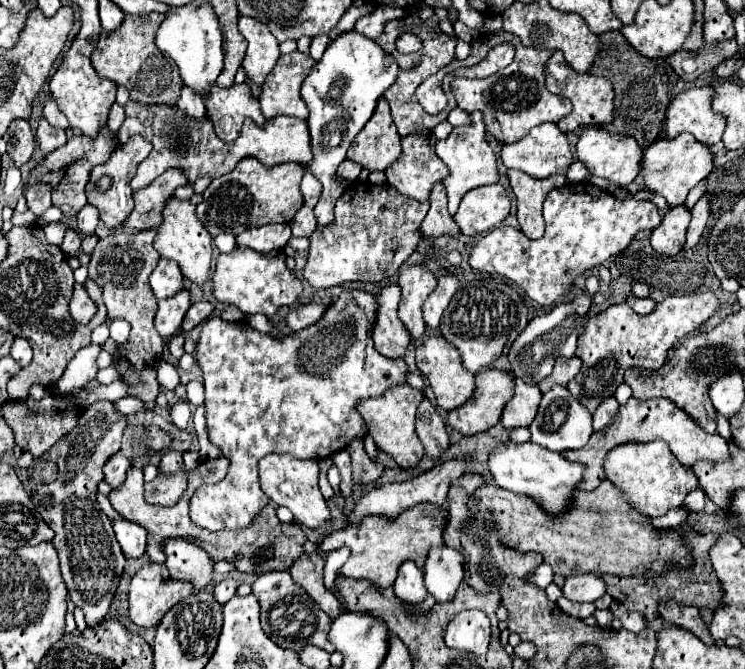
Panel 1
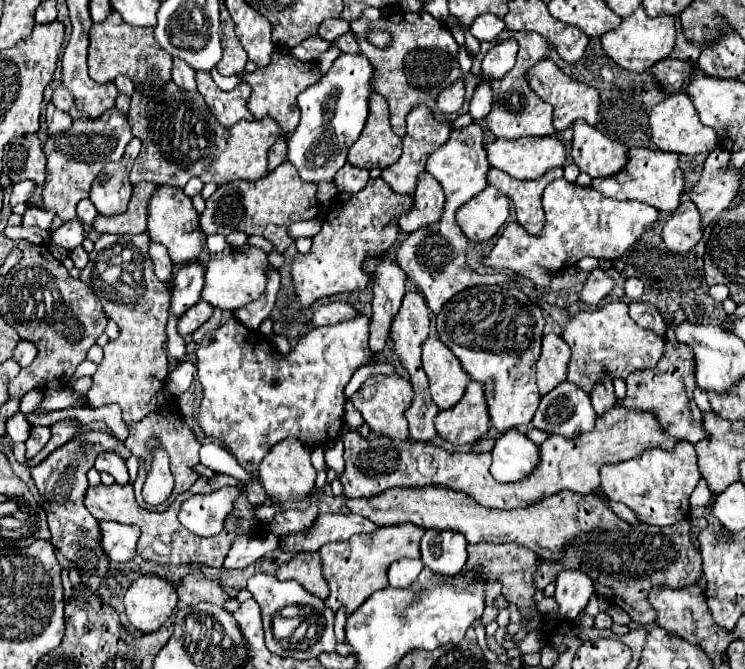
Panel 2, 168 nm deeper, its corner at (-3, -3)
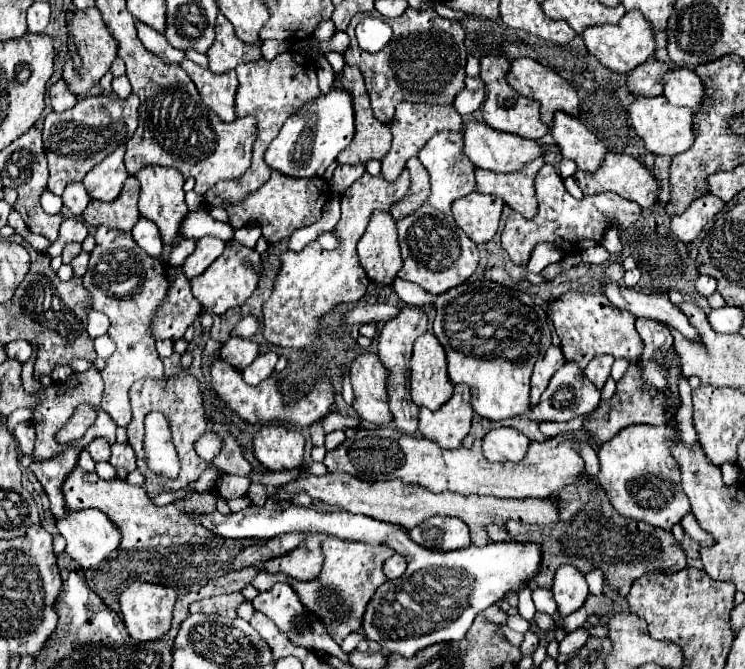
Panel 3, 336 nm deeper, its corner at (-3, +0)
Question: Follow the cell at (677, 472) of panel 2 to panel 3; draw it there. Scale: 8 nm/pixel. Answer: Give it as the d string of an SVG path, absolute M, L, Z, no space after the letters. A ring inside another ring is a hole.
M630 425L598 447L598 481L618 513L670 531L672 525L680 523L680 519L690 511L688 497L680 483L680 465L672 455L676 441L678 433L668 425Z

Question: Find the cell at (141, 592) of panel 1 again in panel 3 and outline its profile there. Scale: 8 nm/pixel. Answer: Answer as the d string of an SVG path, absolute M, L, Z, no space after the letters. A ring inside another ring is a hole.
M134 581L120 595L120 609L124 625L134 641L154 641L168 633L172 621L172 609L176 603L176 591L164 585L154 585L146 581Z

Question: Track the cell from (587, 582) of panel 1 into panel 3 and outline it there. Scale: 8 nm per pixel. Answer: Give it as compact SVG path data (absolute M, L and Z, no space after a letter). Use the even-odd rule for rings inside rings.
M560 565L554 575L552 585L554 599L558 603L558 613L564 619L566 615L580 609L588 597L588 583L586 577L574 569L572 565Z

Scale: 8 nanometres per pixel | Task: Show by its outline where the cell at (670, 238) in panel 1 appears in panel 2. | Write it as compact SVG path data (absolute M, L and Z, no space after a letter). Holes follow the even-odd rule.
M688 200L682 202L672 216L668 218L662 238L666 242L666 248L672 252L688 252L702 240L702 220L698 208Z

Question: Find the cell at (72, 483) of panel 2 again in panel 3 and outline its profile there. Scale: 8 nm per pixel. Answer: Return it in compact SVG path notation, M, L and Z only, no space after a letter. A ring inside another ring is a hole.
M68 447L66 451L62 451L60 455L56 455L52 459L34 461L30 465L32 473L42 483L42 487L50 499L50 513L54 515L54 519L62 519L70 513L70 509L64 503L62 485L64 485L66 477L70 475L70 471L76 469L80 453L82 453L82 447Z

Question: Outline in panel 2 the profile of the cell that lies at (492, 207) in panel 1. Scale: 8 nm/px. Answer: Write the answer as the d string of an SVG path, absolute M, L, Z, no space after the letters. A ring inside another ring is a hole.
M488 186L456 212L456 222L472 242L490 240L508 218L510 200Z

